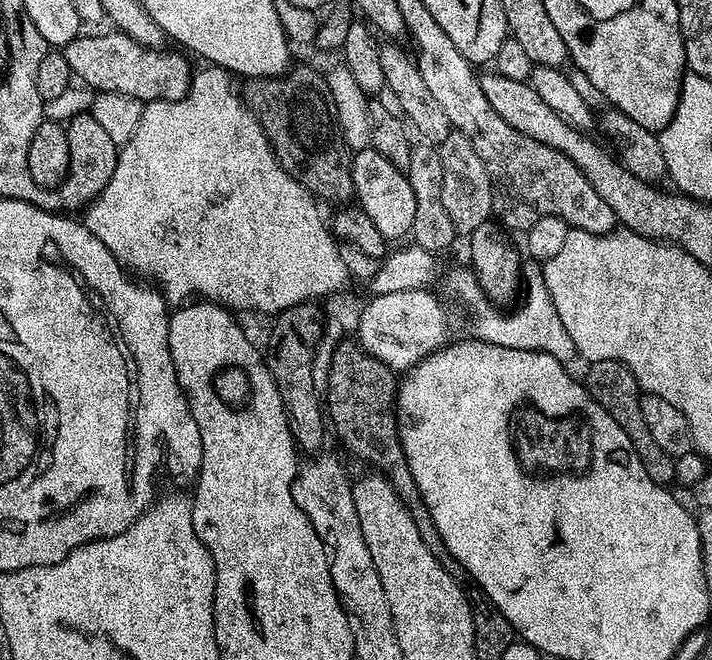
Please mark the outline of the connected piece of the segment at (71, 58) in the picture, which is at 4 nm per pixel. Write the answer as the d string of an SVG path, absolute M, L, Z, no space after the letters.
M108 30L106 34L87 36L81 34L72 39L62 48L66 62L69 63L73 75L85 86L97 93L108 92L129 95L144 103L150 101L180 101L192 89L193 65L190 66L189 57L165 49L146 48L135 42L124 32Z

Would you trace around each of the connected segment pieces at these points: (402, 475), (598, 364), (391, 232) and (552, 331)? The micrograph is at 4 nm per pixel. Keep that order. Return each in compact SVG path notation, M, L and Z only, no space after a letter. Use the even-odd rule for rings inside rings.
M345 338L334 350L333 360L330 362L329 386L326 391L327 419L331 423L332 420L336 423L336 432L340 435L341 442L358 459L372 464L368 466L371 466L392 483L394 490L410 510L410 514L414 518L414 526L418 526L418 534L422 534L422 542L426 542L430 554L434 554L434 558L438 558L438 562L447 570L450 578L457 580L461 588L465 590L475 589L476 580L470 574L470 570L466 570L466 566L462 566L462 562L458 562L458 558L454 558L454 554L450 554L450 550L446 550L446 542L442 542L442 534L438 534L438 526L434 526L434 518L430 518L430 510L418 490L418 482L414 482L414 474L410 474L410 466L406 462L406 454L402 450L402 442L400 441L400 431L396 425L397 387L397 373L382 362L378 362L378 358L371 356L355 339Z
M593 360L587 367L588 393L607 410L610 418L614 418L614 422L618 422L618 426L622 426L622 430L626 430L626 438L634 442L634 450L638 450L638 458L642 458L642 466L646 466L646 474L650 474L654 482L665 486L671 485L676 479L676 461L673 456L666 454L666 450L659 448L658 442L654 442L653 436L650 435L650 429L646 427L646 418L642 418L640 405L642 389L632 371L617 360Z
M371 147L357 151L352 158L352 181L356 191L355 203L370 217L370 222L378 226L378 234L382 234L389 242L395 242L399 236L407 237L411 233L414 226L414 190L410 190L407 175L400 172L394 162L382 158L382 154L378 154L378 150Z
M470 266L450 269L444 276L444 292L443 295L453 305L456 303L468 308L468 324L472 327L471 335L475 339L490 342L494 346L506 346L510 350L545 352L562 362L577 359L578 353L574 342L570 339L570 334L566 334L566 326L562 326L562 318L558 318L558 310L554 310L550 290L546 290L543 267L536 267L533 276L529 280L527 277L526 287L522 292L524 301L513 312L503 312L500 309L503 307L489 298L486 290L482 290L476 272Z

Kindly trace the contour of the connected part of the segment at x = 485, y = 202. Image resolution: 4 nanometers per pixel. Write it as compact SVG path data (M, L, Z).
M449 132L439 143L438 150L443 164L442 202L445 203L446 214L454 223L457 235L469 236L478 226L491 219L492 176L474 149L474 144L461 132Z

